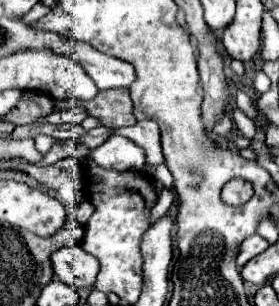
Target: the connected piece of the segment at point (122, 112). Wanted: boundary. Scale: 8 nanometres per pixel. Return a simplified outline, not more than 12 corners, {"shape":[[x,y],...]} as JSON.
{"shape":[[128,88],[100,90],[96,98],[58,100],[58,108],[84,108],[102,126],[136,124]]}

